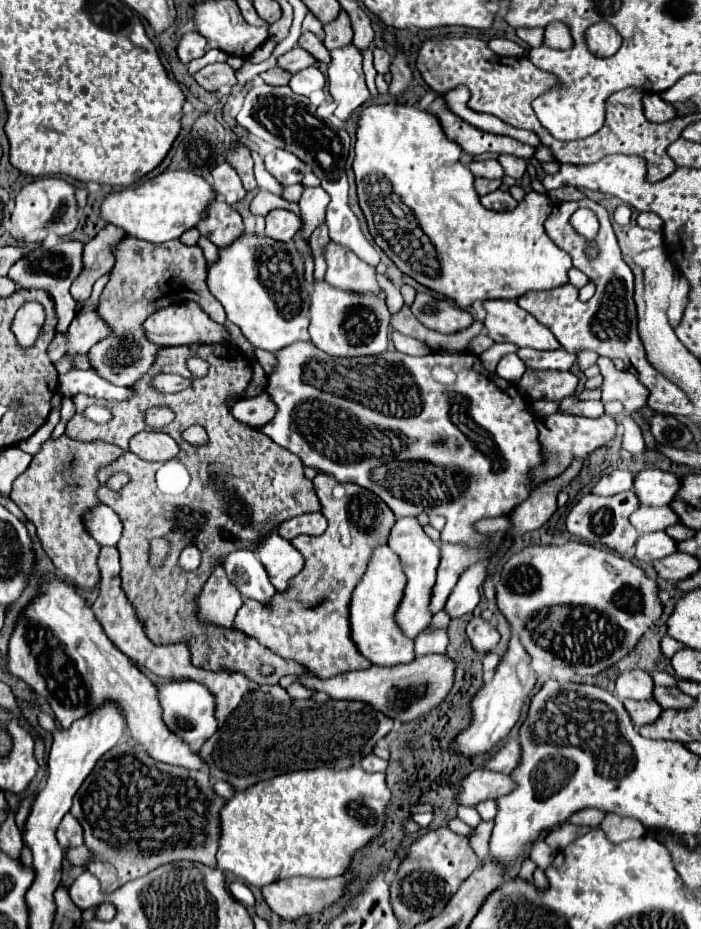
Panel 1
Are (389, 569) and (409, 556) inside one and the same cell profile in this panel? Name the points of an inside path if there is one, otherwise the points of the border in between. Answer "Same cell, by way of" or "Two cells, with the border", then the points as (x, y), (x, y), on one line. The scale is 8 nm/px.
Two cells, with the border (387, 545), (392, 552), (398, 555), (402, 570), (407, 578), (402, 599), (394, 616), (395, 623), (402, 631), (402, 634), (415, 641)

